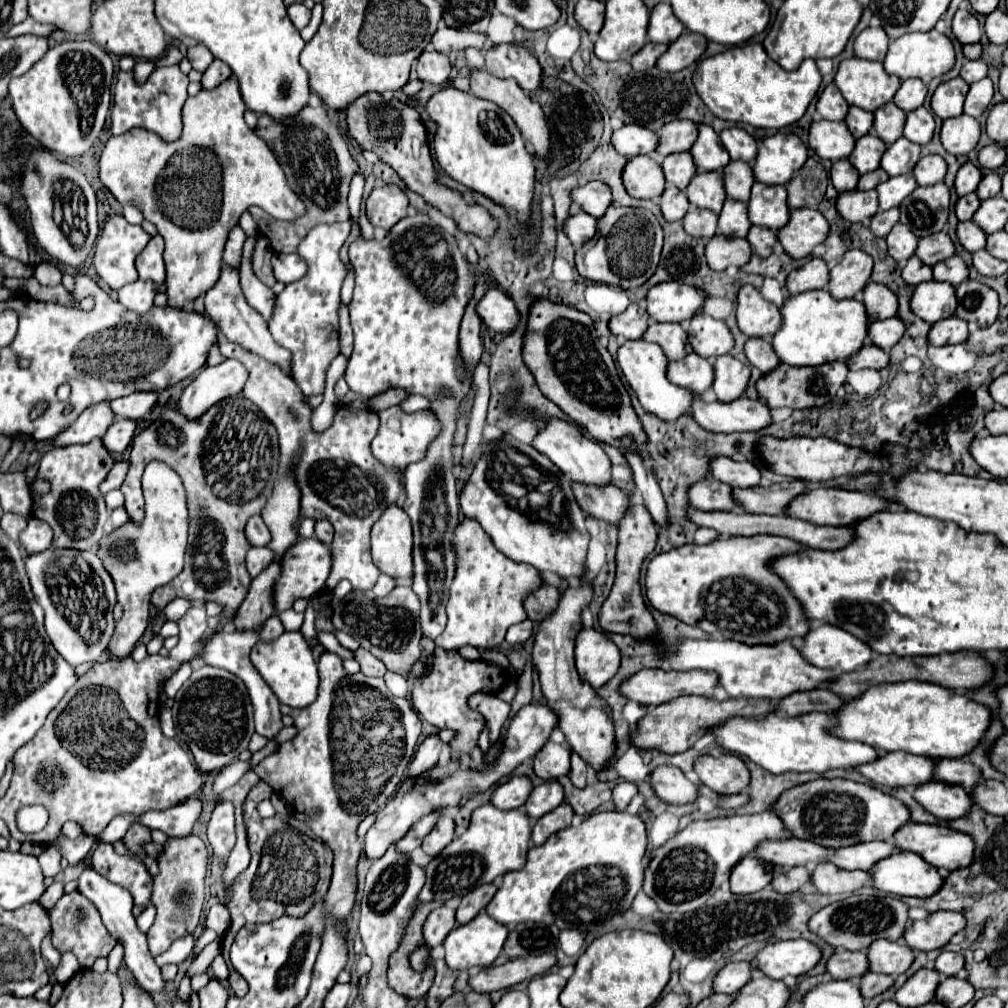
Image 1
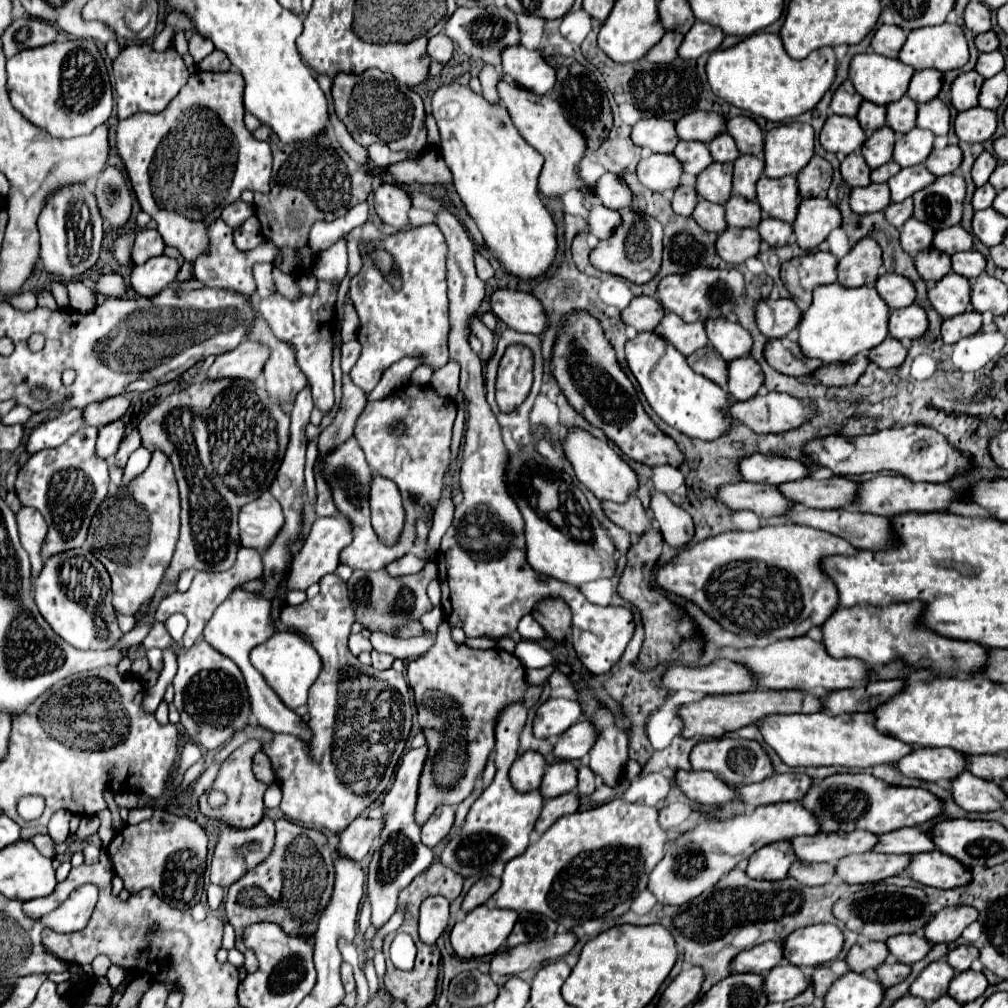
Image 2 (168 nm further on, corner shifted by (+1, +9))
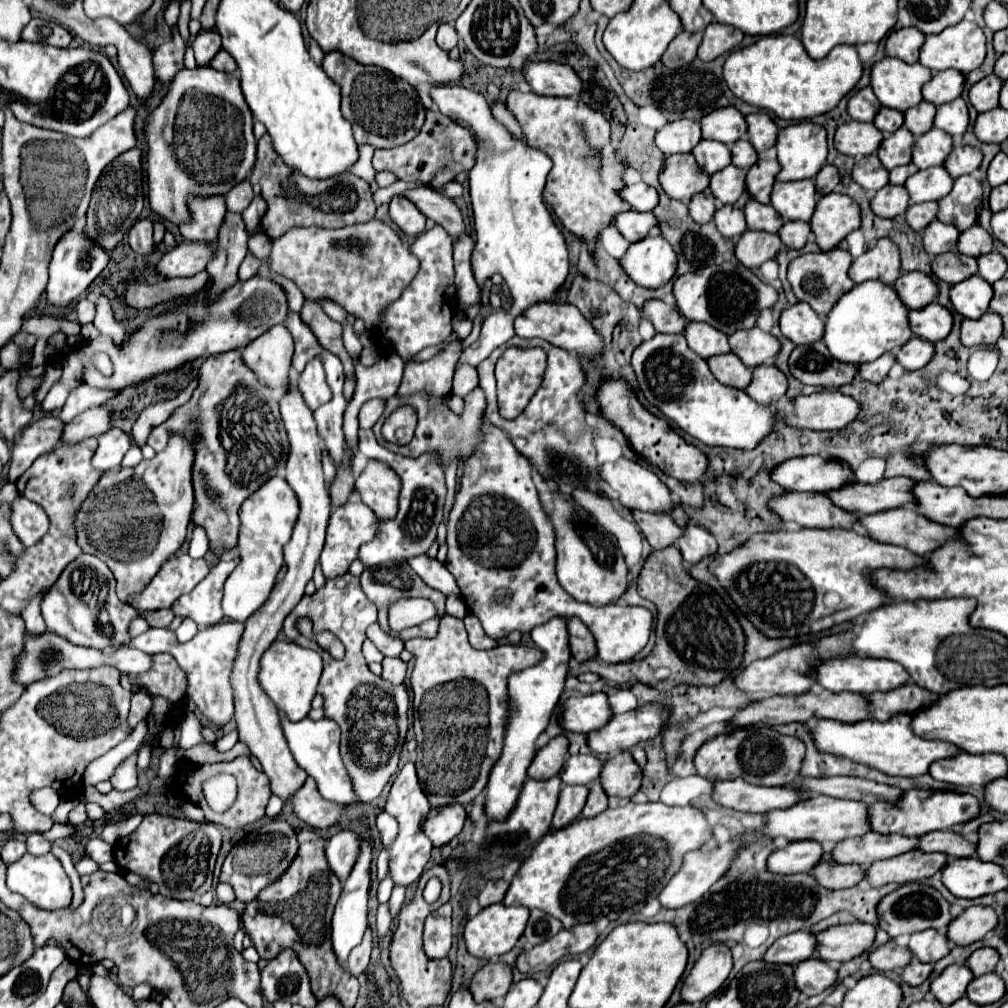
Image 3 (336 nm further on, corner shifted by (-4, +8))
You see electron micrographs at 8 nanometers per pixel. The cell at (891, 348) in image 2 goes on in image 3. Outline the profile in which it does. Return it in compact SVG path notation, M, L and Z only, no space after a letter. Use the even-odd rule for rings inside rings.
M913 336L905 346L901 346L901 350L895 354L897 362L905 366L905 370L921 370L923 366L927 366L931 362L931 358L935 356L935 346L933 342L921 340L917 336Z

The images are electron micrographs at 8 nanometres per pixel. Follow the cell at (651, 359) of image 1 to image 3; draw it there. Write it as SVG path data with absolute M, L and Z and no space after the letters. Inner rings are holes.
M655 334L637 346L631 366L645 398L671 418L681 430L707 446L729 446L753 450L781 422L771 406L753 402L745 390L715 380L707 360L689 350L683 334Z

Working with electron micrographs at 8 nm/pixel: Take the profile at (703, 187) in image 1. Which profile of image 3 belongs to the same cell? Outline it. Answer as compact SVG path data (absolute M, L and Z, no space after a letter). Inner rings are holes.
M727 166L711 176L711 192L723 204L735 204L739 196L745 192L745 176L747 170L737 166Z

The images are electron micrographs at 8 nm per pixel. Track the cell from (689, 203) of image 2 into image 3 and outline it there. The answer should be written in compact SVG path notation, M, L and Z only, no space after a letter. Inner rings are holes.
M707 188L705 192L697 194L691 198L689 202L689 212L691 212L691 218L699 224L705 224L705 222L711 222L713 220L713 214L717 210L717 200L713 198L711 190Z

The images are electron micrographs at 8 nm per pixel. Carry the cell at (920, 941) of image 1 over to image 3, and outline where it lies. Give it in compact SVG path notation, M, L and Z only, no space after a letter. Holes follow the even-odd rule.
M971 906L961 916L953 918L949 924L947 936L953 944L969 946L973 942L983 940L987 932L997 926L997 914L989 906Z

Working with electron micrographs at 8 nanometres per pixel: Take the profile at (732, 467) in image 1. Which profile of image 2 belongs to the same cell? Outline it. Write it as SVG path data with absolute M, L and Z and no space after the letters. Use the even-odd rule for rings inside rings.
M754 453L750 457L740 459L738 469L740 469L744 481L768 483L768 485L796 481L796 479L802 479L808 475L806 465L800 461L784 459L778 455L762 455L762 453Z

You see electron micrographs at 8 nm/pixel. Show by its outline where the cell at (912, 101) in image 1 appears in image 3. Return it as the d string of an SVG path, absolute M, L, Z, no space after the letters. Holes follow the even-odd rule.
M945 70L937 72L925 86L923 86L923 98L927 102L933 102L935 106L941 106L945 102L951 102L961 96L965 86L965 76L957 70Z

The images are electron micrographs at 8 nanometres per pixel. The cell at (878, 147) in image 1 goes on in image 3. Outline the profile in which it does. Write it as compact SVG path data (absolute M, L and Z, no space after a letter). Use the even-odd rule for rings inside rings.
M901 126L895 134L891 134L889 138L885 138L877 150L881 164L887 170L893 170L897 166L905 166L911 162L911 148L913 148L913 140L915 136Z

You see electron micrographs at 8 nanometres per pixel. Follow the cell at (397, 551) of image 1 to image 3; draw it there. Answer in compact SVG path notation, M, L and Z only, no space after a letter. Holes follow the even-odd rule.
M369 460L355 480L355 492L377 514L379 520L391 520L397 514L401 482L399 476L379 460Z

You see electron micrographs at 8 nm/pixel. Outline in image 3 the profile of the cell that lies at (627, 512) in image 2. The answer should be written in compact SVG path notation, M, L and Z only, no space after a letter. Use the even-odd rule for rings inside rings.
M635 510L635 522L639 524L641 532L653 546L653 550L663 550L667 546L673 546L677 538L683 536L683 528L679 528L669 514L649 514Z

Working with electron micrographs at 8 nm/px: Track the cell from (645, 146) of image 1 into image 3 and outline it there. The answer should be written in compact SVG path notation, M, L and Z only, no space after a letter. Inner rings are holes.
M689 120L671 122L657 132L655 142L665 156L671 156L677 152L679 154L691 152L693 146L697 146L697 142L701 142L701 124L689 122Z

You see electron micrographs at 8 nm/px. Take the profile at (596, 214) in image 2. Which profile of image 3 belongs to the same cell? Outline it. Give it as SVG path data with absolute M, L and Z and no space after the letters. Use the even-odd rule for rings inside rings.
M629 210L621 214L621 234L629 240L629 242L637 242L641 238L645 238L651 228L657 228L659 220L653 212L637 212L637 210Z

